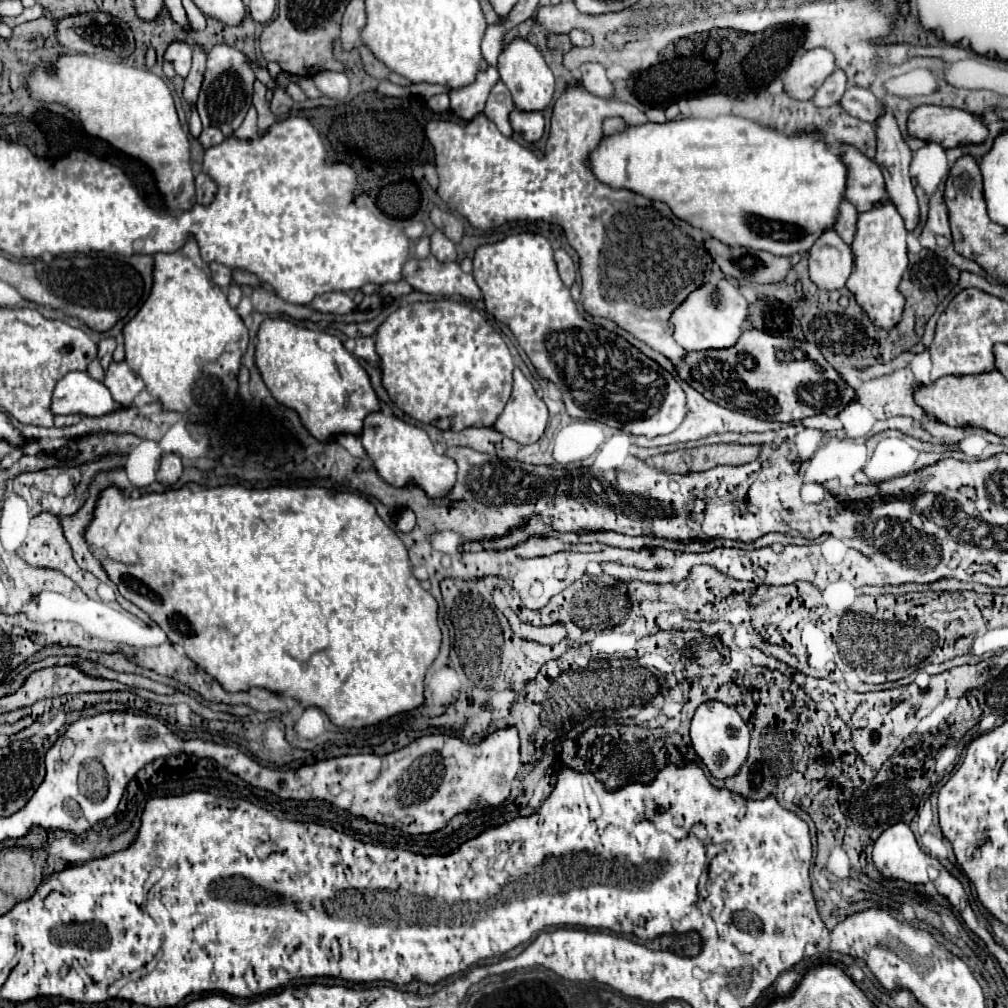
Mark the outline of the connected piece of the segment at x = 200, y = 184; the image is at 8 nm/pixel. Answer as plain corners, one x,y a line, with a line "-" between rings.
199,173
199,175
195,177
195,187
197,187
195,201
197,201
199,205
209,205
209,203
215,199
217,183
215,183
207,173

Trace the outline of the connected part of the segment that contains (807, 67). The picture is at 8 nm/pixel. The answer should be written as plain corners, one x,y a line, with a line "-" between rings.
811,49
793,57
785,71
785,91
793,99
811,99
817,87
837,69
835,55
825,49

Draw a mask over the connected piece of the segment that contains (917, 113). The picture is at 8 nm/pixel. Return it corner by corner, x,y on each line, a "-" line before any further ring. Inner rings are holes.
921,105
907,119
909,137
939,143
941,147
957,147
959,143
981,143
987,137
987,127
973,113

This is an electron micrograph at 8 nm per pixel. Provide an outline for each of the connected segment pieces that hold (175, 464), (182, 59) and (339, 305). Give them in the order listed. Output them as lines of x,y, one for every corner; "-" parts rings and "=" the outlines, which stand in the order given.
167,453
161,459
159,471
157,471
157,481
163,485
173,485
181,477
181,471
183,471
181,457
175,453
=
173,41
165,51
165,59
173,63
177,75
187,77
187,71
191,68
191,47
185,41
=
341,291
321,295
321,297
317,297
315,301
312,301
310,306
315,307
317,311
334,315
351,313
351,311
355,311
355,307
357,307
355,301
353,301
347,293
341,293

